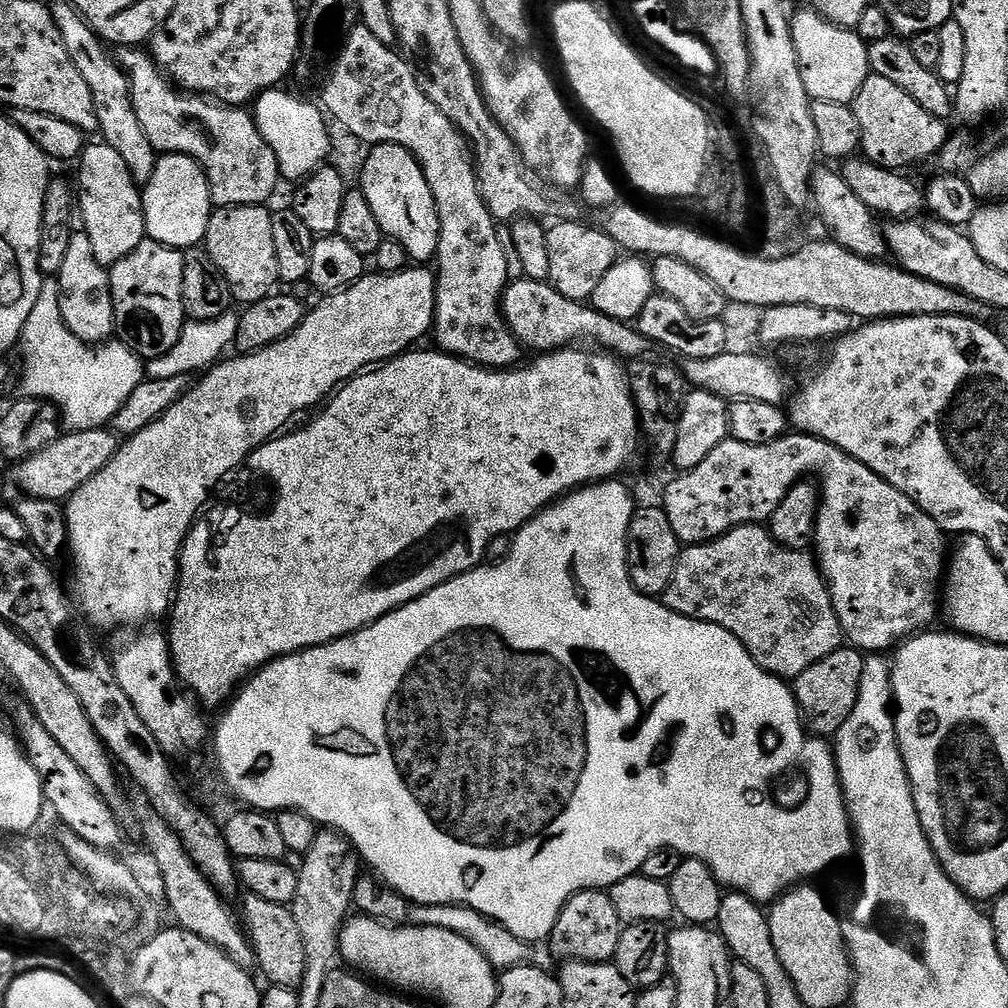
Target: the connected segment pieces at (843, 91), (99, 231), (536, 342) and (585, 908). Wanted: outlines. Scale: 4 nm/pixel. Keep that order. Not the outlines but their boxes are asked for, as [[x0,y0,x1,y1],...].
[[790,10,870,105],[74,143,146,266],[502,279,650,362],[550,890,622,964]]

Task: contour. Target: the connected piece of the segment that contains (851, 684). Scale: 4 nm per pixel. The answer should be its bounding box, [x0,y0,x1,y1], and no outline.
[791,646,865,738]

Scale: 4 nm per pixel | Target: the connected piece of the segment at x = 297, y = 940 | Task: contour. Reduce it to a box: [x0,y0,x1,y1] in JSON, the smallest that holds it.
[242,894,306,989]

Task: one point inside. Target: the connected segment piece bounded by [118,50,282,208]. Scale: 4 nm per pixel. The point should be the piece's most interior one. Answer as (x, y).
(241, 170)

